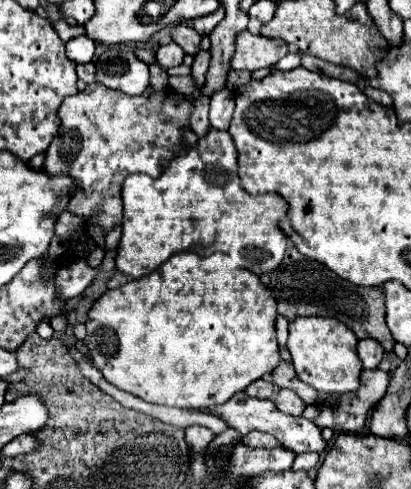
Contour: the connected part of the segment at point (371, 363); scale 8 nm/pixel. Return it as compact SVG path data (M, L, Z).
M364 338L358 342L358 358L362 360L364 368L378 368L380 360L384 358L384 348L376 340Z

